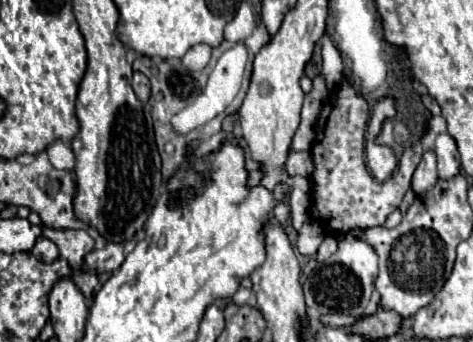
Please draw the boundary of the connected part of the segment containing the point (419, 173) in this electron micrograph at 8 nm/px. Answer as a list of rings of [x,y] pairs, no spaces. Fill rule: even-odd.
[[[426,151],[420,165],[416,167],[414,171],[414,177],[412,177],[412,191],[416,195],[424,195],[428,193],[438,181],[438,175],[436,175],[436,155],[434,151]]]

